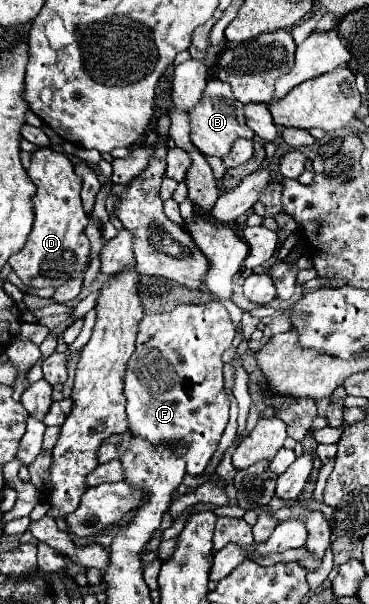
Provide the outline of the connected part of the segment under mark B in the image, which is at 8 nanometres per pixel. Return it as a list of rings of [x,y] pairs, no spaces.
[[[211,79],[203,91],[201,103],[191,111],[191,141],[205,157],[225,157],[235,139],[245,137],[253,139],[253,133],[245,125],[243,103],[239,103],[231,91],[231,87],[219,79]]]

